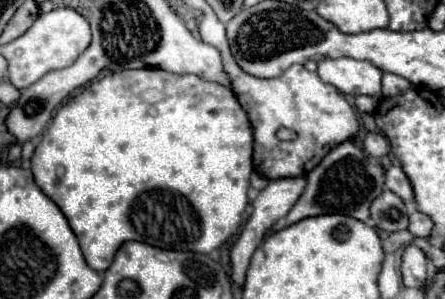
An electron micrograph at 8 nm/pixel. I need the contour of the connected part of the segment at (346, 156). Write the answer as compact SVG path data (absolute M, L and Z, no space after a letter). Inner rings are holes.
M353 141L337 145L323 157L323 161L307 175L307 187L297 199L293 209L287 213L285 223L293 225L307 217L317 217L325 213L341 213L355 217L359 221L369 221L369 205L383 191L383 167L377 165L361 147Z

